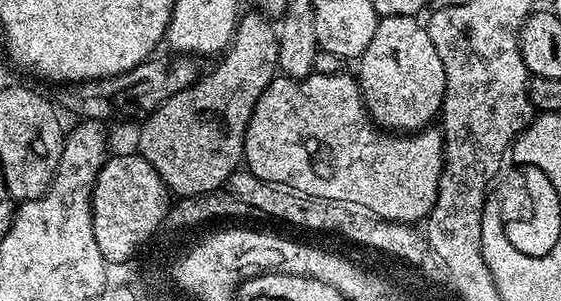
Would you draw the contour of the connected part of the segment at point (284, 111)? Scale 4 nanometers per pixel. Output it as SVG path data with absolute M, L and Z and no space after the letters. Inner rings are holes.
M342 71L315 72L303 80L276 75L249 118L243 143L246 171L257 174L257 178L265 182L293 186L293 190L301 194L333 198L337 202L357 202L357 206L365 206L365 210L382 220L396 220L412 226L426 221L437 202L443 169L442 131L428 126L414 134L392 134L378 127L367 115L358 79L354 75L343 75Z

